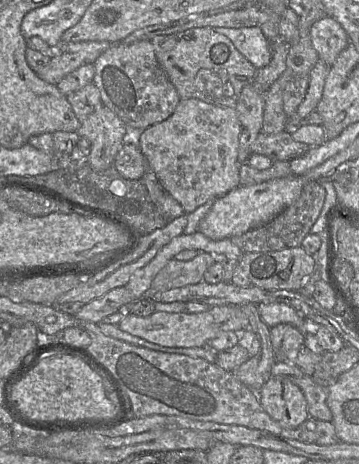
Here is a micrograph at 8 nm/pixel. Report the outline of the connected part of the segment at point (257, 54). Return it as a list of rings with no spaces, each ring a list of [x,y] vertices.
[[[259,26],[243,28],[216,27],[213,30],[227,37],[256,69],[269,64],[271,60],[271,42],[268,41]]]

